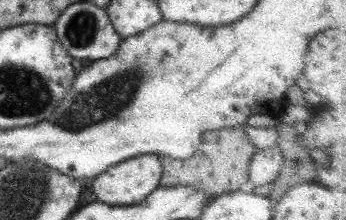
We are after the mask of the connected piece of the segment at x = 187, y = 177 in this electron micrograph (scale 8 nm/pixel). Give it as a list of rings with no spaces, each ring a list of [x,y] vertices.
[[[225,127],[218,132],[211,130],[205,132],[200,136],[199,148],[189,158],[181,160],[158,157],[162,166],[159,187],[191,184],[191,187],[202,188],[202,191],[211,198],[245,188],[250,162],[256,148],[251,144],[242,127]]]

